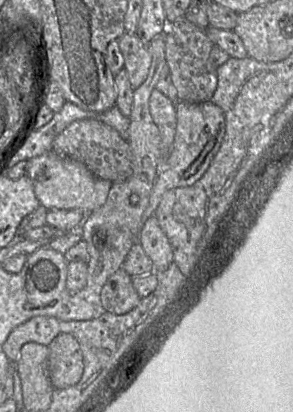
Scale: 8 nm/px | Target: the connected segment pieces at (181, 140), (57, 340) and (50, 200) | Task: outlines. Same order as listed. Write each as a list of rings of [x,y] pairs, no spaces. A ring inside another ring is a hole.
[[[212,101],[202,103],[176,102],[176,130],[172,149],[154,182],[149,203],[142,215],[142,225],[154,214],[163,195],[170,189],[189,186],[200,179],[217,154],[225,134],[223,110]]]
[[[68,333],[58,334],[48,345],[48,377],[53,388],[77,384],[83,369],[83,354],[76,338]]]
[[[52,149],[29,160],[27,175],[40,205],[47,210],[79,209],[86,216],[106,202],[112,186],[111,181],[94,176],[82,162],[62,156]]]

